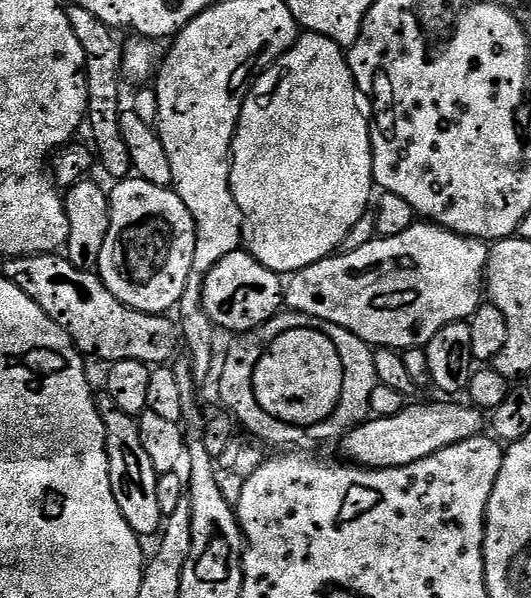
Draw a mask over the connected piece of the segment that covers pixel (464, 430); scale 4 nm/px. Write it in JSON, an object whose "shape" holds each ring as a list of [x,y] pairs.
{"shape":[[[409,402],[394,417],[372,417],[359,423],[343,436],[343,458],[361,467],[373,469],[405,467],[414,465],[414,461],[422,461],[450,445],[458,445],[485,430],[486,415],[479,407],[467,402],[444,402],[448,403]]]}

